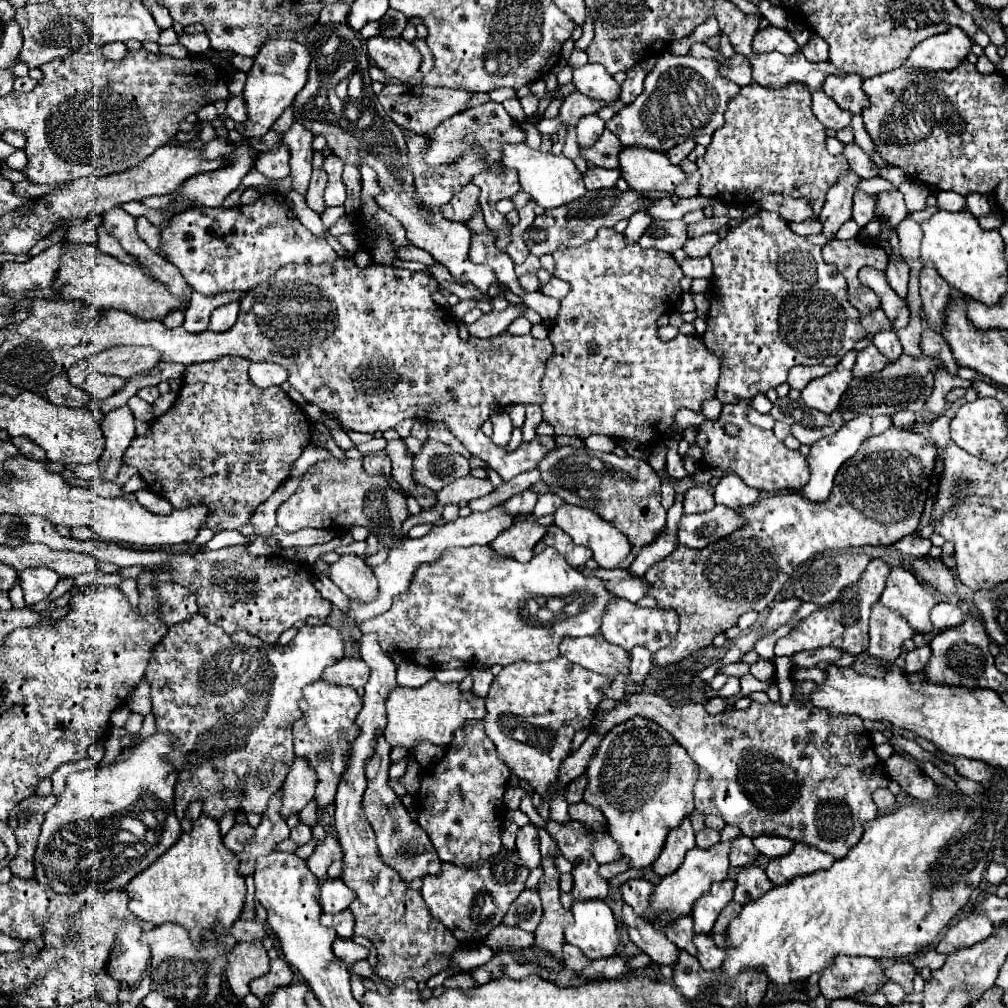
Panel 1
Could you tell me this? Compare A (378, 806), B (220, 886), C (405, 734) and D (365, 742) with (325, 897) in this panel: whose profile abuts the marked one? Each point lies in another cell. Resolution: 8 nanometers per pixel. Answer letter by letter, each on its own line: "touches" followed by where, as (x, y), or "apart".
A: apart
B: apart
C: apart
D: touches (349, 889)

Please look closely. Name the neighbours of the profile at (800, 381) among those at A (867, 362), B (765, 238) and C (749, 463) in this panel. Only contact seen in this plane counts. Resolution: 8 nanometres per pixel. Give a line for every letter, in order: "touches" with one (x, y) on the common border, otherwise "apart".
A: apart
B: touches (806, 365)
C: apart

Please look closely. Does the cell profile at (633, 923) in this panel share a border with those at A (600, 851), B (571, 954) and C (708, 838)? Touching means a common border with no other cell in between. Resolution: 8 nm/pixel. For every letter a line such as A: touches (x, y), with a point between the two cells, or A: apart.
A: apart
B: apart
C: apart

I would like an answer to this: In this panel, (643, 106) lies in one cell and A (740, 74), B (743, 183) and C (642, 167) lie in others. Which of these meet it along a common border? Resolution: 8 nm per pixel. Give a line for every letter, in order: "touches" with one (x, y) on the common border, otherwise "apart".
A: touches (728, 77)
B: touches (725, 110)
C: touches (645, 148)

